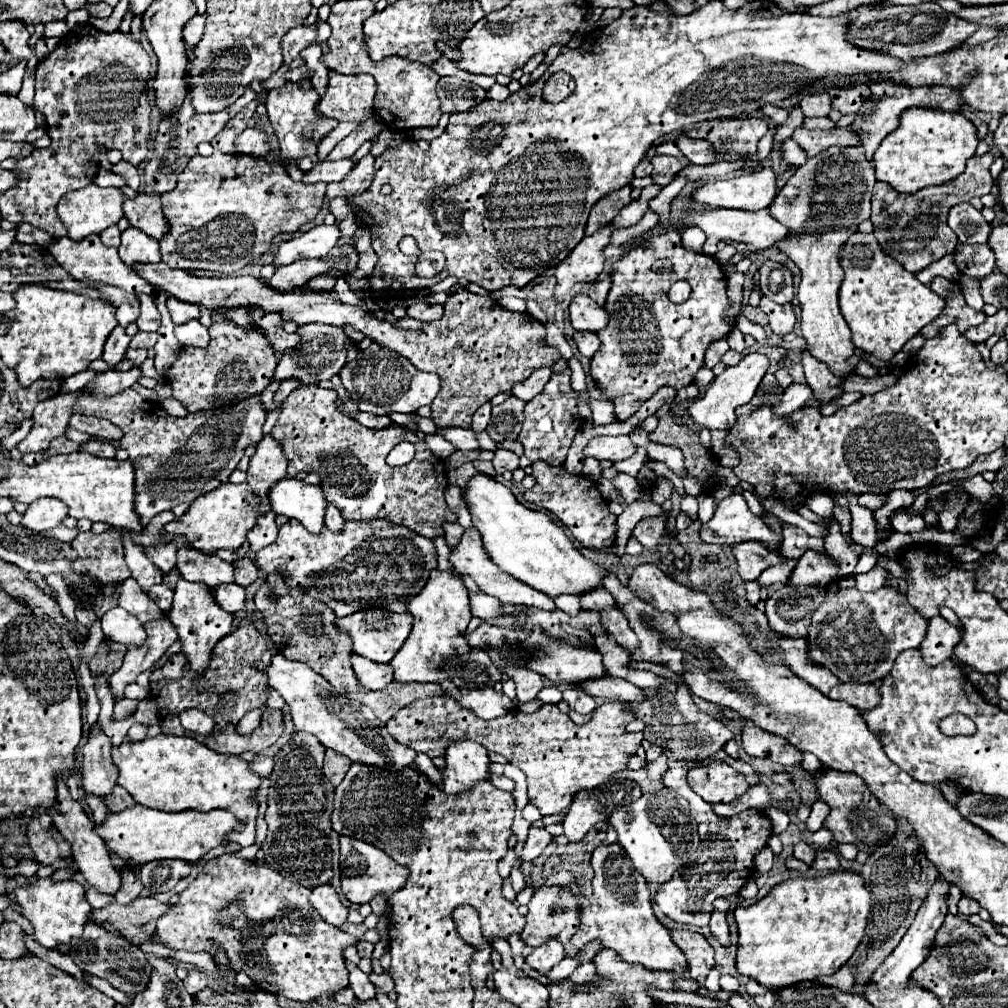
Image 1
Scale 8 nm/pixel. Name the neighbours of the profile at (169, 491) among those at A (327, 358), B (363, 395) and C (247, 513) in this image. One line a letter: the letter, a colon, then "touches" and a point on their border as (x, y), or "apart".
A: touches (261, 405)
B: apart
C: touches (207, 492)

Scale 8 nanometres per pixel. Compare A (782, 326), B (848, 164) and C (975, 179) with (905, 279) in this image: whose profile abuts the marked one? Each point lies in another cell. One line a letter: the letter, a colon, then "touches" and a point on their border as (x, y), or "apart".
A: apart
B: touches (839, 290)
C: touches (889, 256)

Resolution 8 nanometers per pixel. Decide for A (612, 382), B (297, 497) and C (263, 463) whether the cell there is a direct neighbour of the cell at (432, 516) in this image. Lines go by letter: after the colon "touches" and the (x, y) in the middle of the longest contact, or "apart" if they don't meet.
A: apart
B: touches (323, 494)
C: touches (282, 453)

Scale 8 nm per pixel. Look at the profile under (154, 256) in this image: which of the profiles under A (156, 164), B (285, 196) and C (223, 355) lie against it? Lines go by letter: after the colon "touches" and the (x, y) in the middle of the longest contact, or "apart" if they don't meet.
A: apart
B: touches (160, 251)
C: apart

